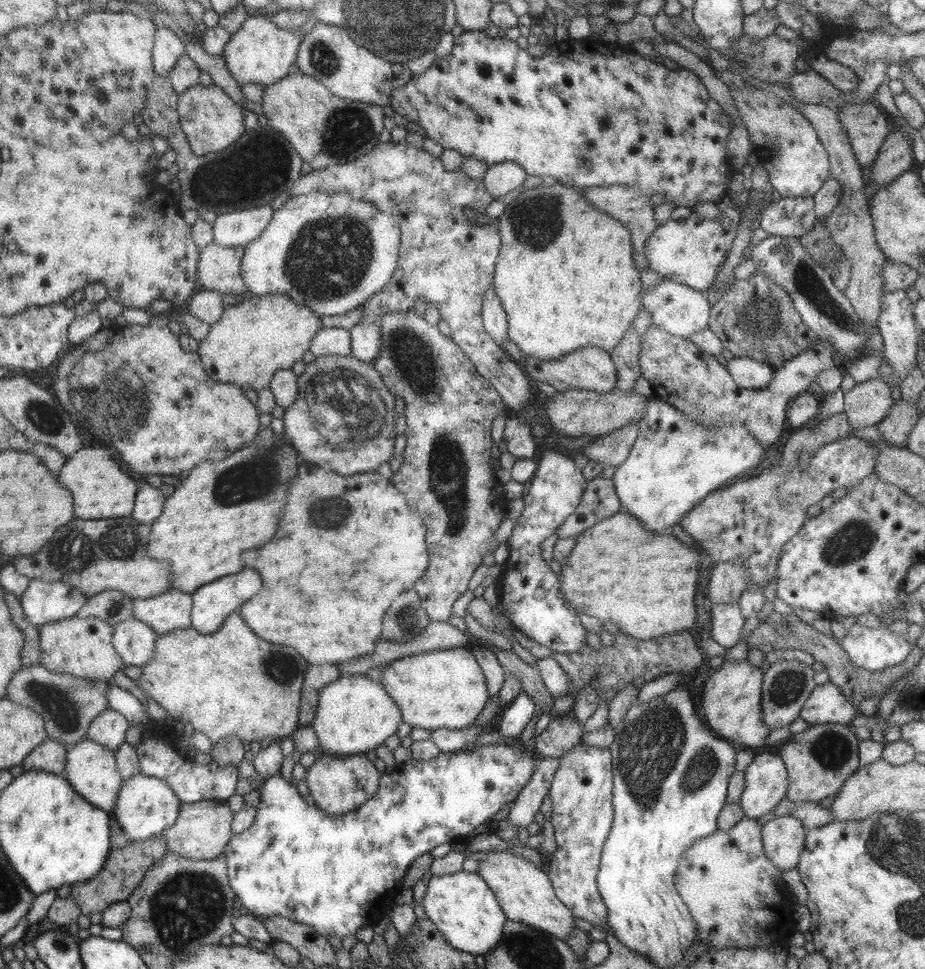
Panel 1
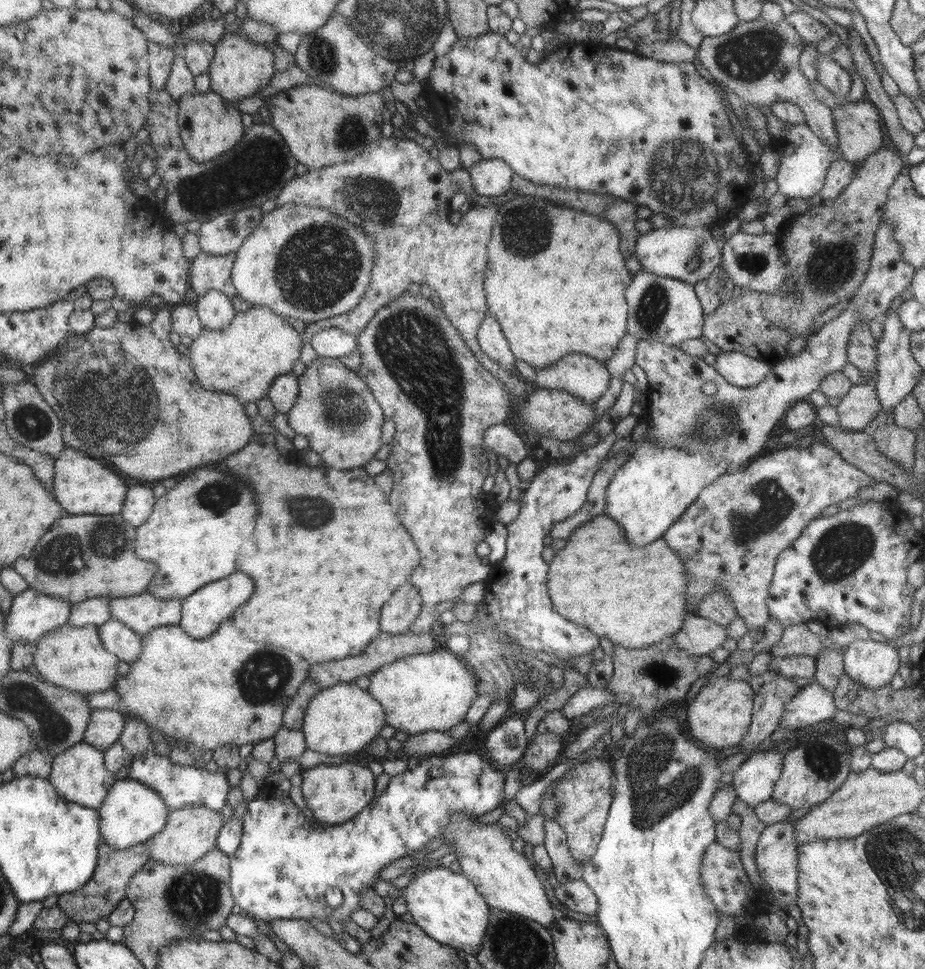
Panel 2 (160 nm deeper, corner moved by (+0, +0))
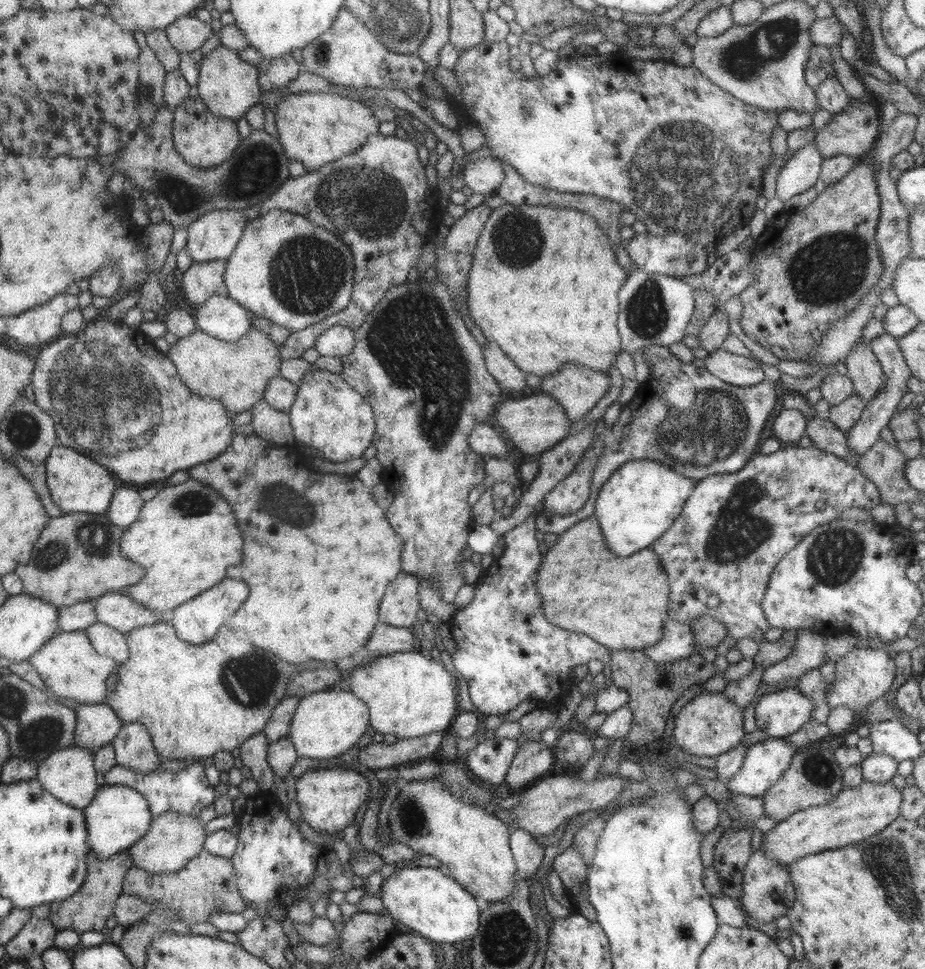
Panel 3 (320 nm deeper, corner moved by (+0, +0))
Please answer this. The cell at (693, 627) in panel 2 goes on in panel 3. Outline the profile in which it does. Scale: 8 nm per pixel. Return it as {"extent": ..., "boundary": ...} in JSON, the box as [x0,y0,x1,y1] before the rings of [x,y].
{"extent":[644,618,696,663],"boundary":[[[666,618],[662,638],[652,647],[644,648],[644,655],[656,663],[686,659],[696,654],[696,644],[693,644],[694,637],[690,623],[680,624],[671,618]]]}

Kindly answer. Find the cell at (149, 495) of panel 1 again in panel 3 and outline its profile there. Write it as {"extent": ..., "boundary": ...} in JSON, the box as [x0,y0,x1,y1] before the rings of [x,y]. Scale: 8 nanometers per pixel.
{"extent":[105,484,144,529],"boundary":[[[125,484],[115,492],[105,516],[115,522],[118,527],[125,529],[138,520],[139,508],[143,504],[144,500],[138,490],[130,488],[130,484]]]}

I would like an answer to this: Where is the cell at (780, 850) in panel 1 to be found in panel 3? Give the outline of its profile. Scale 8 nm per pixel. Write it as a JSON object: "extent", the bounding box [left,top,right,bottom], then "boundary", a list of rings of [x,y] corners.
{"extent":[740,849,795,922],"boundary":[[[761,849],[754,851],[744,867],[742,890],[740,906],[744,909],[745,916],[757,922],[772,922],[779,916],[786,916],[795,899],[795,888],[787,866],[766,858]]]}

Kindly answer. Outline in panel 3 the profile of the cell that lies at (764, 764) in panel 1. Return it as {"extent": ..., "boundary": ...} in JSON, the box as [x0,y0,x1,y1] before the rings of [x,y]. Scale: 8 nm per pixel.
{"extent":[726,737,800,797],"boundary":[[[768,737],[750,745],[741,769],[727,780],[726,785],[736,794],[762,797],[767,788],[774,786],[782,778],[800,750],[785,738]]]}

